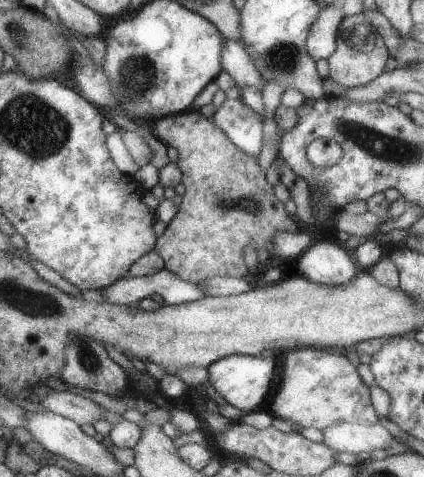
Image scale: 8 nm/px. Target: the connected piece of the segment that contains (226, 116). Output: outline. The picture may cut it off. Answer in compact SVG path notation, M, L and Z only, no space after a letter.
M239 98L225 99L211 116L211 122L220 128L241 152L258 158L263 144L262 122Z

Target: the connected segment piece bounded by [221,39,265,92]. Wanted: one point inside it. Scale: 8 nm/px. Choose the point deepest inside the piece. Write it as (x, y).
(235, 61)

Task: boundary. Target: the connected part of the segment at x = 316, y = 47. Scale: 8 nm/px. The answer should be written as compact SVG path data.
M328 4L321 8L315 22L311 23L306 42L305 52L311 60L329 58L335 52L339 23L343 20L344 12L340 4Z

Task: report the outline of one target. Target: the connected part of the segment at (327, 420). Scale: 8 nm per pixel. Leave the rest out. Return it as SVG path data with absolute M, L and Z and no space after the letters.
M297 347L285 352L277 391L269 396L273 417L289 420L297 428L322 431L337 423L374 425L379 422L369 401L369 388L361 381L345 356L331 354L323 348Z

